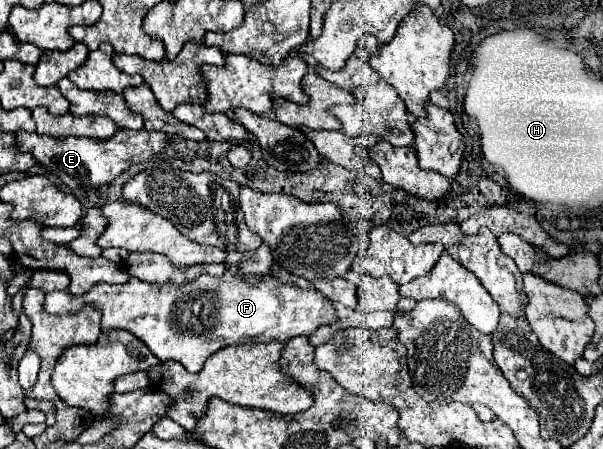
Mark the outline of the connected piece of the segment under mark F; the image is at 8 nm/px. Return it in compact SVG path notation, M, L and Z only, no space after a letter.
M235 267L225 271L221 279L201 275L187 285L151 285L131 277L125 285L99 283L79 297L67 291L45 295L45 313L51 315L75 313L85 305L101 311L105 333L125 329L137 335L159 361L179 361L191 373L201 371L205 359L223 347L269 341L285 343L297 335L311 335L319 325L335 323L335 309L323 293L281 283L271 275L253 287L241 275L235 275Z

